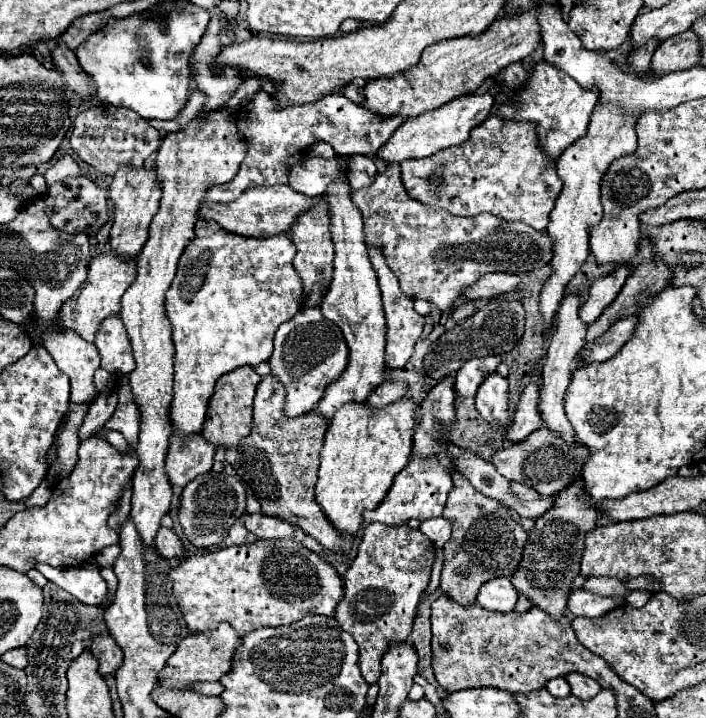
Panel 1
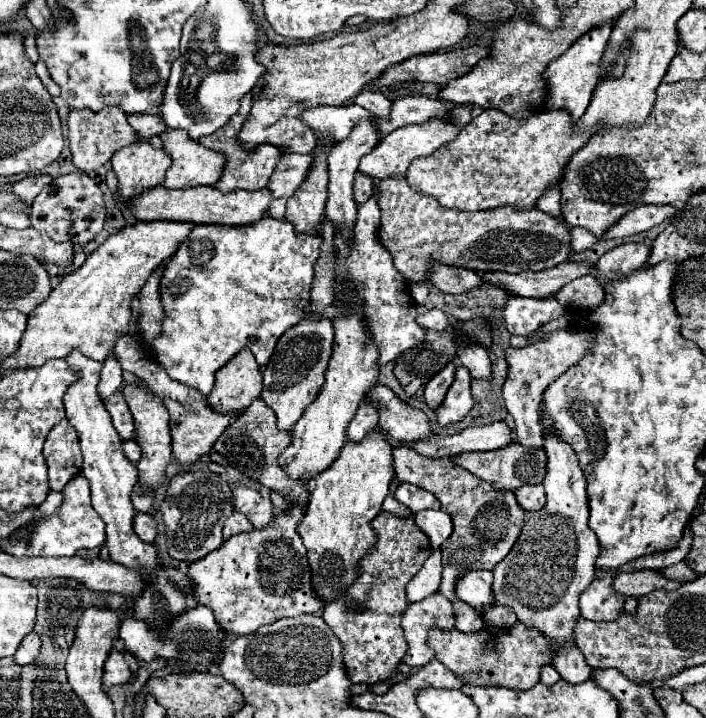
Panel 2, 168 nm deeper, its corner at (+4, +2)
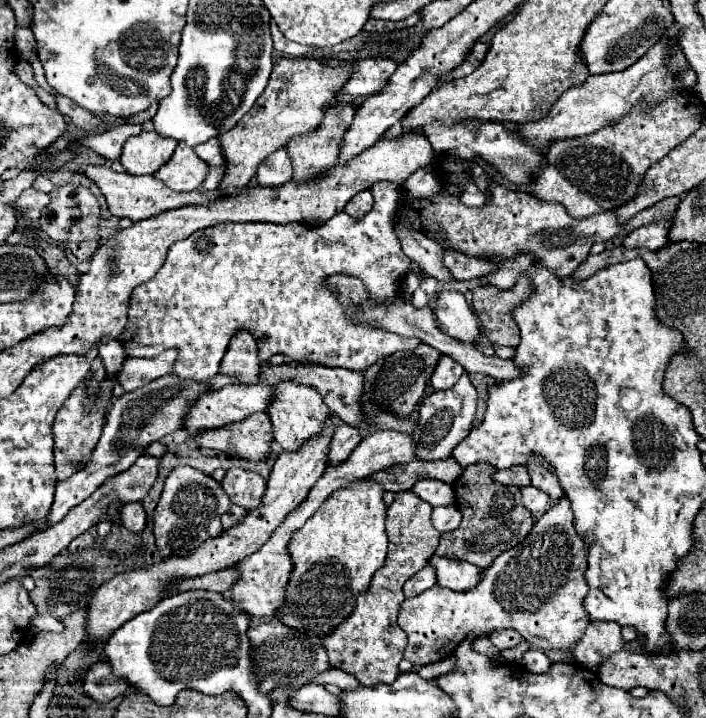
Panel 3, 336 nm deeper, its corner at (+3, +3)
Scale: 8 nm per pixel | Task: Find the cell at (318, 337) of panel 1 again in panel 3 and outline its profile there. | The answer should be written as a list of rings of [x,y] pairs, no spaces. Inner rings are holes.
[[[280,382],[276,388],[276,400],[268,408],[268,416],[272,420],[274,440],[282,446],[282,450],[296,452],[306,440],[320,436],[326,420],[332,416],[330,408],[324,404],[320,392],[310,386],[294,384],[294,382]]]

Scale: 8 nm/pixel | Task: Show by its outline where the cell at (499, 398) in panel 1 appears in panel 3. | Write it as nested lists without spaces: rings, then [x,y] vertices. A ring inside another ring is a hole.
[[[452,290],[438,292],[434,314],[436,314],[438,328],[444,334],[468,344],[476,344],[476,338],[480,334],[478,318],[472,312],[470,304],[466,302],[464,294]]]

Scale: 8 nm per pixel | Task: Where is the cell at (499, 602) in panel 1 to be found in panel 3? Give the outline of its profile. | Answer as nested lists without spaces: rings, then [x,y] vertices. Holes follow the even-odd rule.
[[[434,554],[428,562],[436,570],[436,584],[450,590],[458,590],[458,592],[474,588],[482,574],[482,570],[470,562],[442,558],[438,554]]]

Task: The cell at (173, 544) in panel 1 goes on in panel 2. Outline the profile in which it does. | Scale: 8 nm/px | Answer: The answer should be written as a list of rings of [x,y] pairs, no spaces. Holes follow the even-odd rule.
[[[137,513],[137,515],[135,515],[135,519],[133,519],[133,529],[135,529],[135,533],[139,535],[139,539],[141,539],[141,541],[147,541],[147,543],[155,543],[157,533],[159,533],[155,519],[153,519],[151,515],[147,515],[147,513]]]

